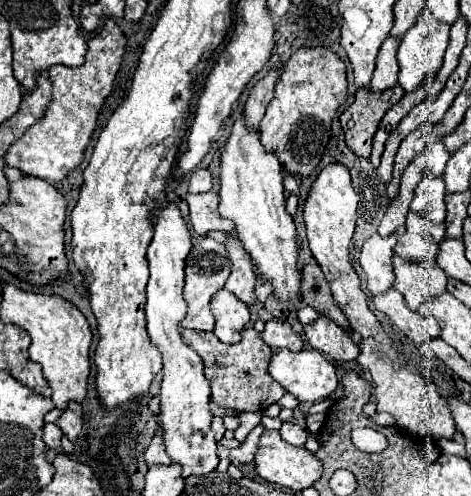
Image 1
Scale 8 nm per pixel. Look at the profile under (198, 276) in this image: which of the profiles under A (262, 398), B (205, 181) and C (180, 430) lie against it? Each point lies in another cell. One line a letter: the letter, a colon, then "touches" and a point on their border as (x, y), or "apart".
A: touches (196, 329)
B: apart
C: touches (183, 286)

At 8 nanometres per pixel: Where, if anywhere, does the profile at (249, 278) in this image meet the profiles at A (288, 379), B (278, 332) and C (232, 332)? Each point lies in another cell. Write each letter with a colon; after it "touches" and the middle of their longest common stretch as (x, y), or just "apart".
A: apart
B: apart
C: touches (236, 296)

